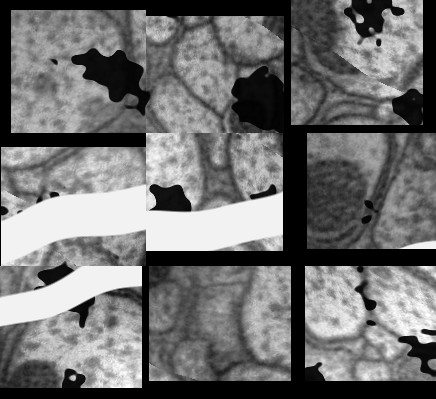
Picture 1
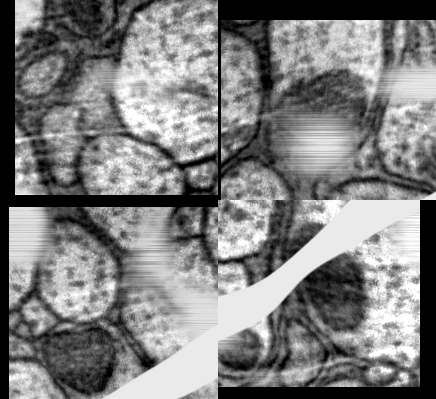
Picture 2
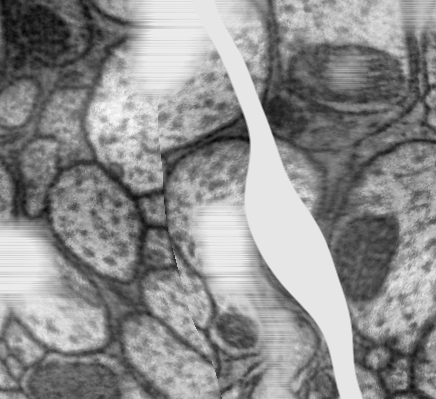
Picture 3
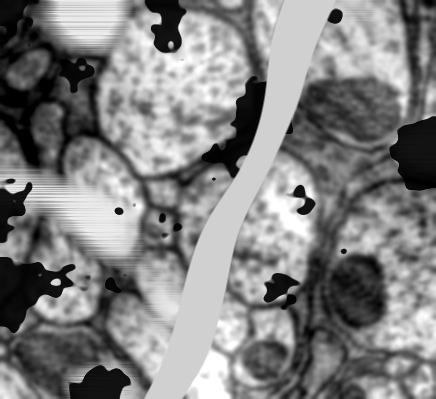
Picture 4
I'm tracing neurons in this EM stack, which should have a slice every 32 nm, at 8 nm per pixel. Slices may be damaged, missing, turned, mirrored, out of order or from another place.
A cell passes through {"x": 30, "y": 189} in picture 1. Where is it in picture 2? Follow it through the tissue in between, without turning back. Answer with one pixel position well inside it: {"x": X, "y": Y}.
{"x": 203, "y": 175}

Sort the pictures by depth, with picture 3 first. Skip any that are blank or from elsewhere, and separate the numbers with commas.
3, 4, 2, 1

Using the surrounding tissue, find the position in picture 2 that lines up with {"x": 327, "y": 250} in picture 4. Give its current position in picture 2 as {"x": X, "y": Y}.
{"x": 286, "y": 214}

